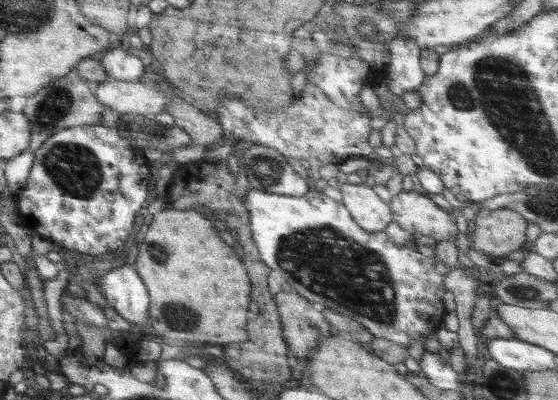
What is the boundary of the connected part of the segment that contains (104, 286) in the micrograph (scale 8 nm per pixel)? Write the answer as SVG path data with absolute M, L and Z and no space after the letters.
M122 262L101 278L101 290L108 304L126 322L145 326L149 331L149 294L143 280Z

